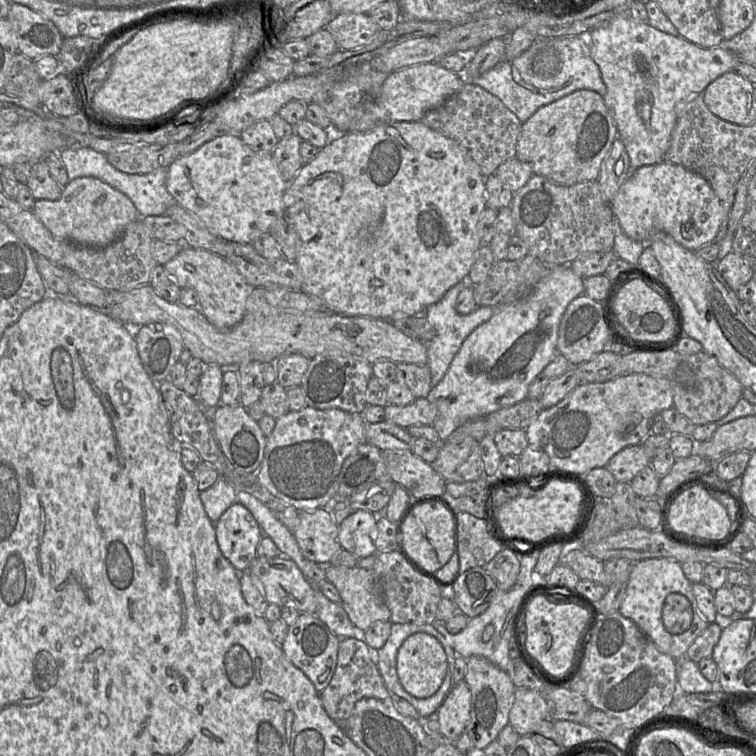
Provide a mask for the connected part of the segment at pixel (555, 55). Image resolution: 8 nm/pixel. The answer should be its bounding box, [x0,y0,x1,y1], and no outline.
[468,35,606,123]

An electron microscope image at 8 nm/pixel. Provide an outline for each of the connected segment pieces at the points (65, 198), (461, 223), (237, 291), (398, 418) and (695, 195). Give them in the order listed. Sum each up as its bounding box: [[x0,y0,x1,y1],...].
[[32,177,140,248],[283,121,486,320],[163,246,252,330],[384,398,437,429],[610,160,723,251]]

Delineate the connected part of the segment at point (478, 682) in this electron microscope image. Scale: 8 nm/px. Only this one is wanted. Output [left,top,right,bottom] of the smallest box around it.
[464,656,516,751]

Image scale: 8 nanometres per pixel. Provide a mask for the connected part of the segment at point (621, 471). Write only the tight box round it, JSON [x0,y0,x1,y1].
[606,444,651,482]

